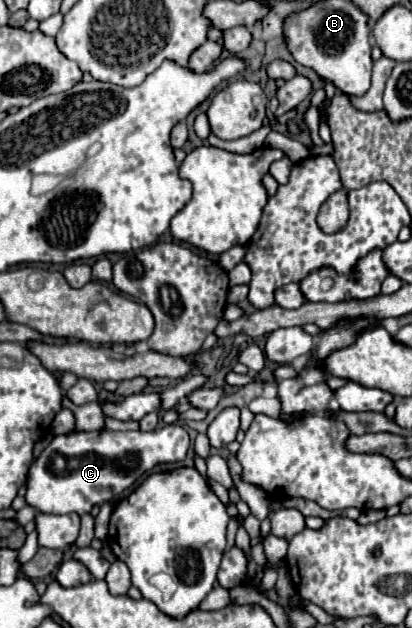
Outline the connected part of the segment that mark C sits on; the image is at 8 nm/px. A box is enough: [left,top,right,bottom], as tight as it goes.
[26,424,190,514]

